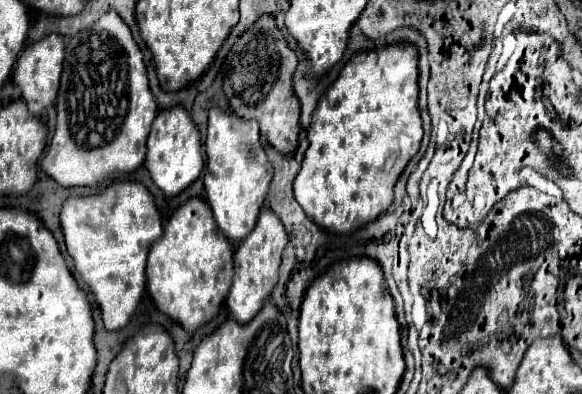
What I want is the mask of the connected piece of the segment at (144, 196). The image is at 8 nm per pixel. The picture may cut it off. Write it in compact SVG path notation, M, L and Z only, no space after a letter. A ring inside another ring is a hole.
M119 181L101 195L67 199L61 211L61 229L79 277L89 285L101 307L105 329L125 327L145 293L147 251L163 235L161 215L151 193L137 181Z

